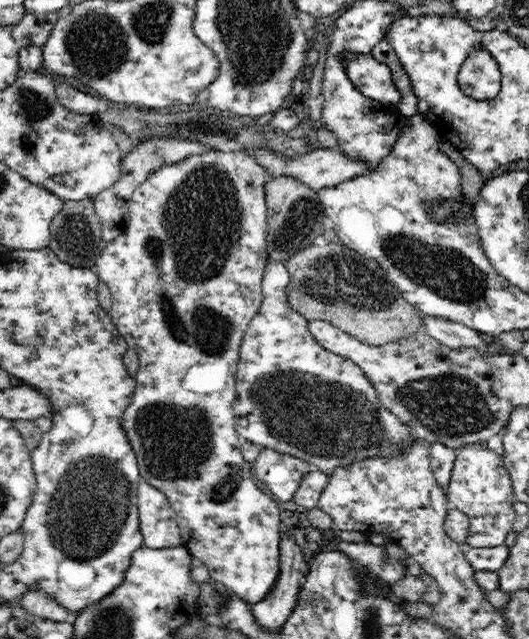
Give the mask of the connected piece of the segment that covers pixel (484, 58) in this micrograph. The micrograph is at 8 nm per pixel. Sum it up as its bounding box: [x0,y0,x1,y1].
[457,46,502,100]

